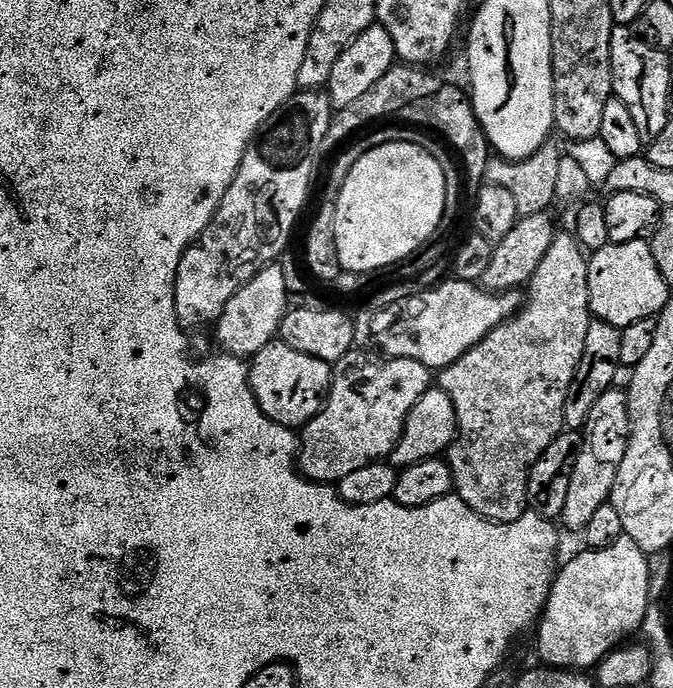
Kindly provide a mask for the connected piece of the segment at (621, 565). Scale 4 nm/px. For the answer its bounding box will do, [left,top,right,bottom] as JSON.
[536,535,648,670]

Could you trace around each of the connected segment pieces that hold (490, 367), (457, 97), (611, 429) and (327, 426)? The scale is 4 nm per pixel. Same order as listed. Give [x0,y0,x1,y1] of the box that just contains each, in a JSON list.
[[438,234,594,524],[398,82,490,197],[559,386,630,533],[298,350,433,485]]

